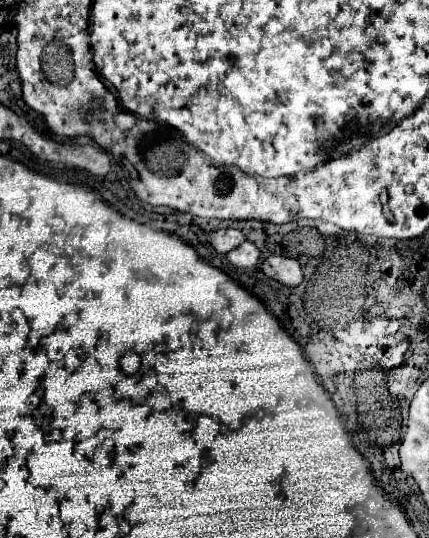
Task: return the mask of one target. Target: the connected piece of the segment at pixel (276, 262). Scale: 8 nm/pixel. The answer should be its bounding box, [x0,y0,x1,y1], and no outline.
[261,256,303,286]

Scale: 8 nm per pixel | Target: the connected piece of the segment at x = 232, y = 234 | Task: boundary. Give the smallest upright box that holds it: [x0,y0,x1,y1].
[211,228,245,254]

